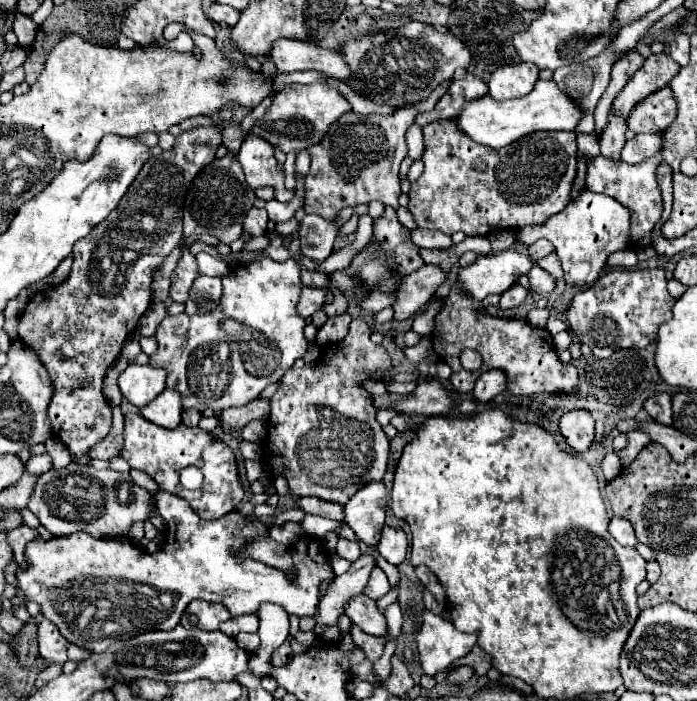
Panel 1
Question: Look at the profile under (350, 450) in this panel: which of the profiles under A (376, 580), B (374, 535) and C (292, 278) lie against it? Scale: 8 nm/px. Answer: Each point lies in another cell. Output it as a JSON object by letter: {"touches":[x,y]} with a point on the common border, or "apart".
{"A":"apart","B":{"touches":[361,488]},"C":{"touches":[285,373]}}

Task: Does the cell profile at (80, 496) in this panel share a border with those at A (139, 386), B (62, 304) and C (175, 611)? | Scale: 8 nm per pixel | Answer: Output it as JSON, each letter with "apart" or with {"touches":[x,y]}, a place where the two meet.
{"A":"apart","B":{"touches":[81,463]},"C":{"touches":[91,535]}}

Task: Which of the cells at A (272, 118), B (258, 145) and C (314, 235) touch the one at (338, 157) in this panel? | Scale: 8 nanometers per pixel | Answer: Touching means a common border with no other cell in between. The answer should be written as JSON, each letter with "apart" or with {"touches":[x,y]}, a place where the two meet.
{"A":{"touches":[327,129]},"B":"apart","C":{"touches":[320,216]}}

